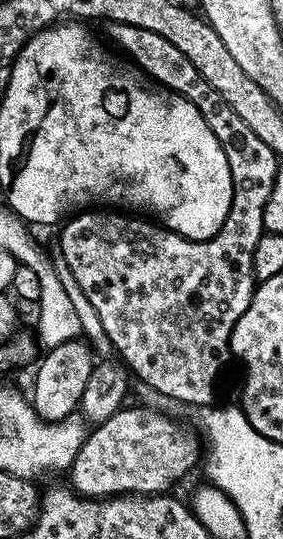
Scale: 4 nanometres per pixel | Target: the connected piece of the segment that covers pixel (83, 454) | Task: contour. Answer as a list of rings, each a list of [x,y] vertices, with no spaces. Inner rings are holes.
[[[142,404],[128,405],[88,433],[69,471],[70,485],[84,498],[120,494],[161,494],[201,462],[201,438],[171,419],[170,413]]]

